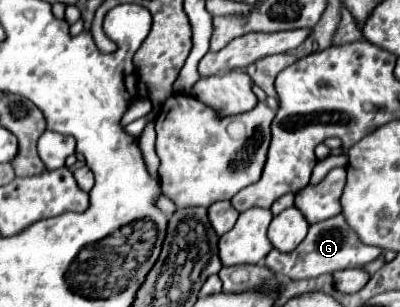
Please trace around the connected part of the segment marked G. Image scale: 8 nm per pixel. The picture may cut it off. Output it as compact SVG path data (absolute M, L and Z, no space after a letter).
M339 214L339 216L311 224L305 240L293 252L283 254L279 250L271 250L265 258L265 266L273 270L273 274L281 274L291 280L303 280L303 278L317 278L321 274L333 274L337 270L363 268L365 264L373 262L381 254L383 254L383 248L363 244L345 222L345 216Z

